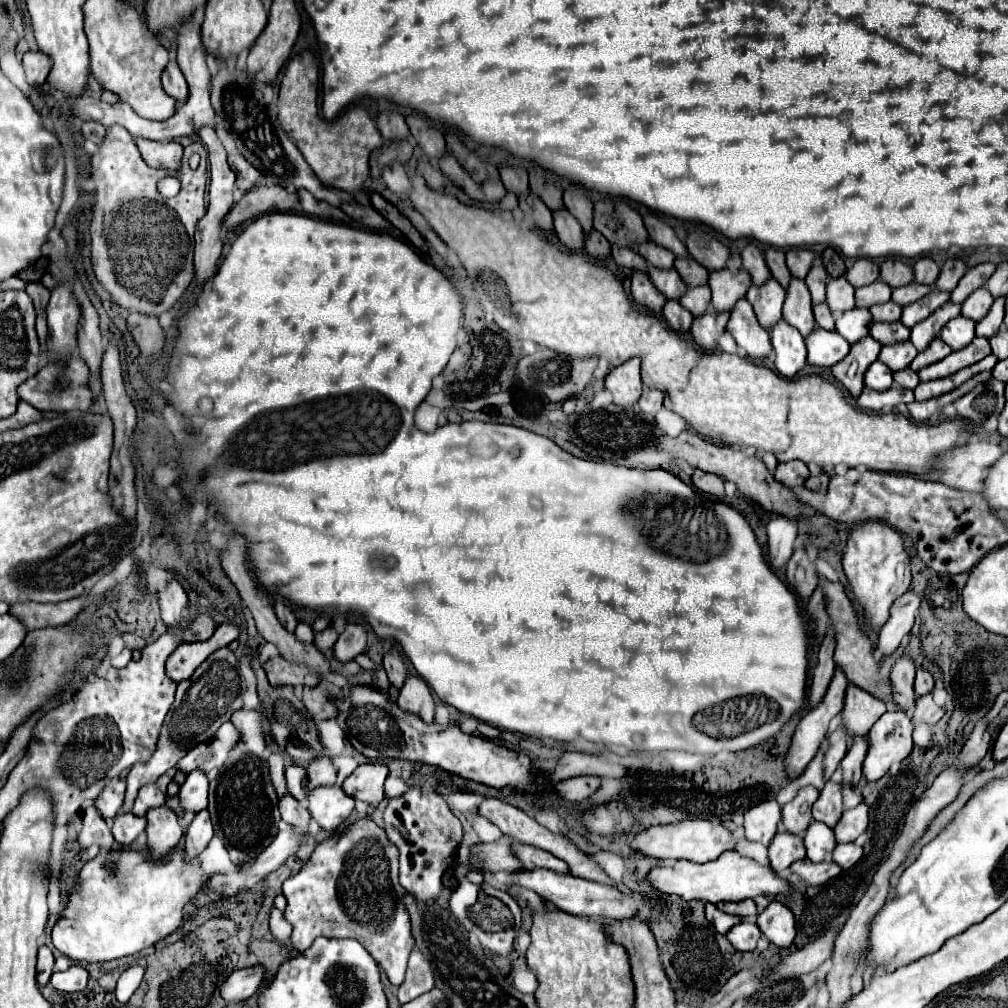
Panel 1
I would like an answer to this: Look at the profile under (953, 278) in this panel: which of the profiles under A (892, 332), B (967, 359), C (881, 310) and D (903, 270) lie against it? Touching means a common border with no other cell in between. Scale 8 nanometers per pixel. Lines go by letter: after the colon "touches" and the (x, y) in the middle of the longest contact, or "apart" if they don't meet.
A: apart
B: apart
C: apart
D: apart

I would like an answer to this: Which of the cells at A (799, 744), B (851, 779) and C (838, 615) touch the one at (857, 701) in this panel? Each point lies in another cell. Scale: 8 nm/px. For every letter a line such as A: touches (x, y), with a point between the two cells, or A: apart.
A: touches (843, 698)
B: touches (859, 735)
C: touches (867, 692)

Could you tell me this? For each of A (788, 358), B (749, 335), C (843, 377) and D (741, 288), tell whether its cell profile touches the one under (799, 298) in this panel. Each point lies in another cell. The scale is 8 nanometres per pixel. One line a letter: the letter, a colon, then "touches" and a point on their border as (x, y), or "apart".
A: touches (793, 326)
B: apart
C: apart
D: apart

